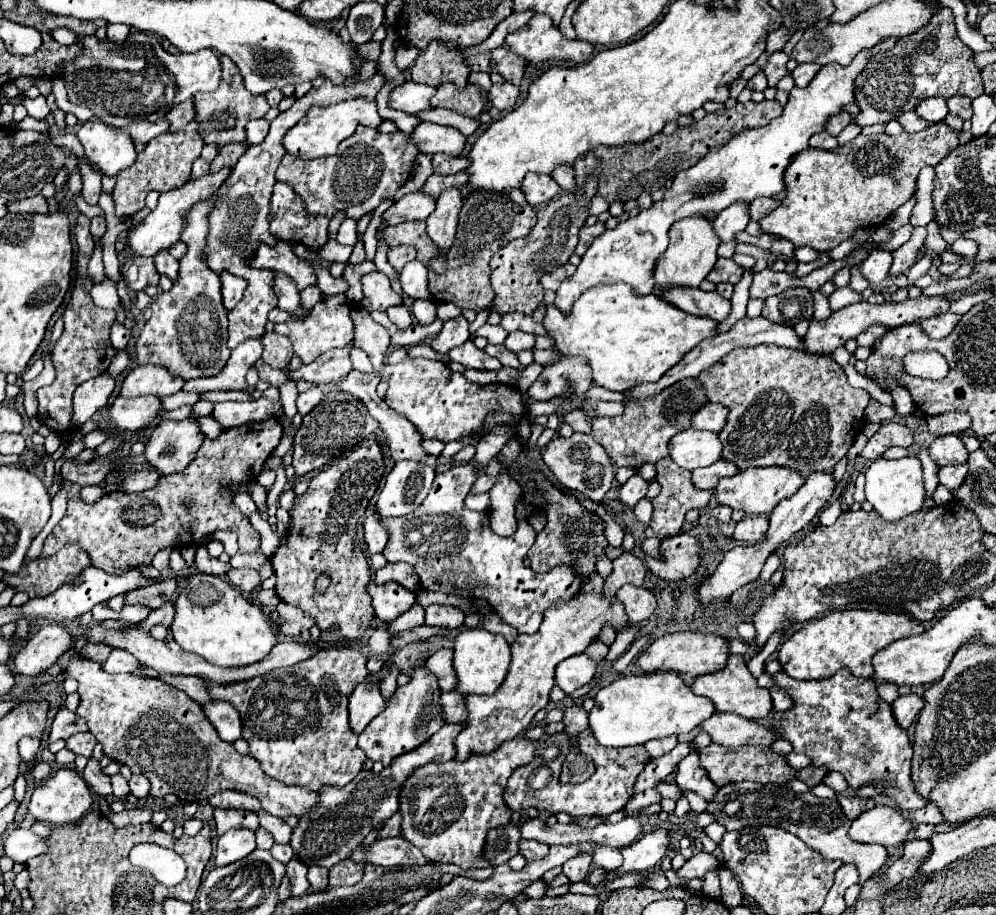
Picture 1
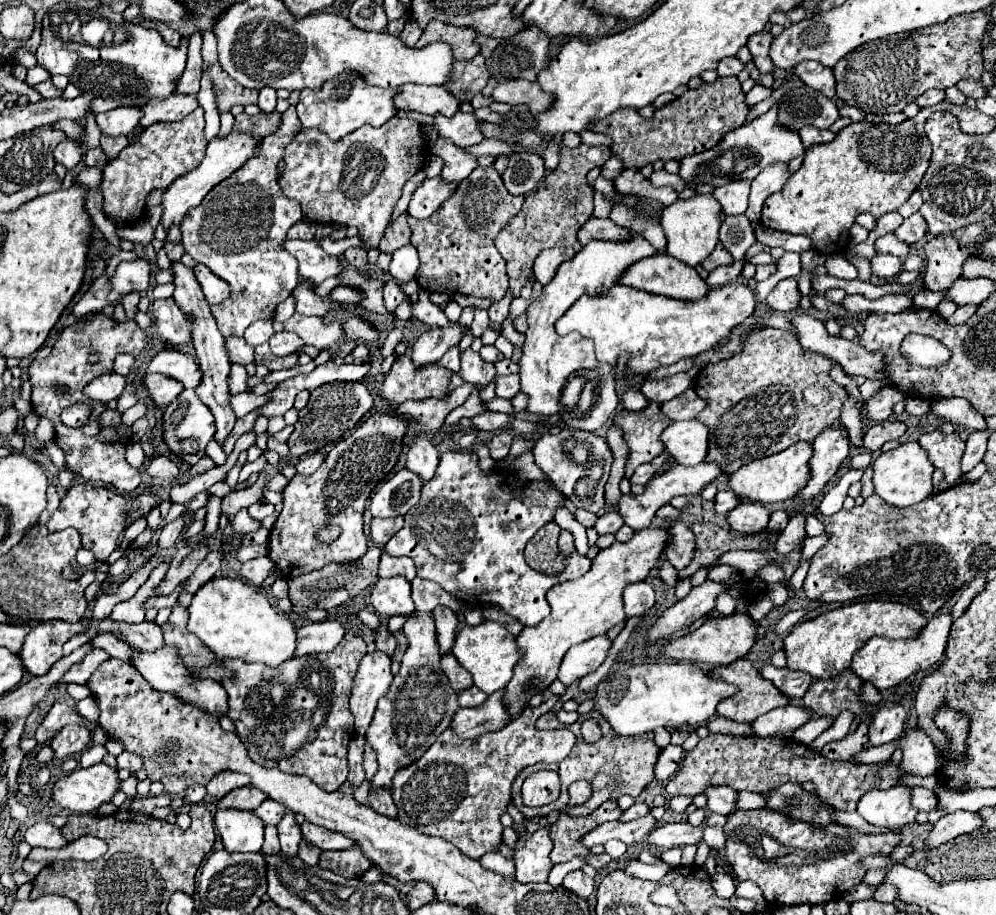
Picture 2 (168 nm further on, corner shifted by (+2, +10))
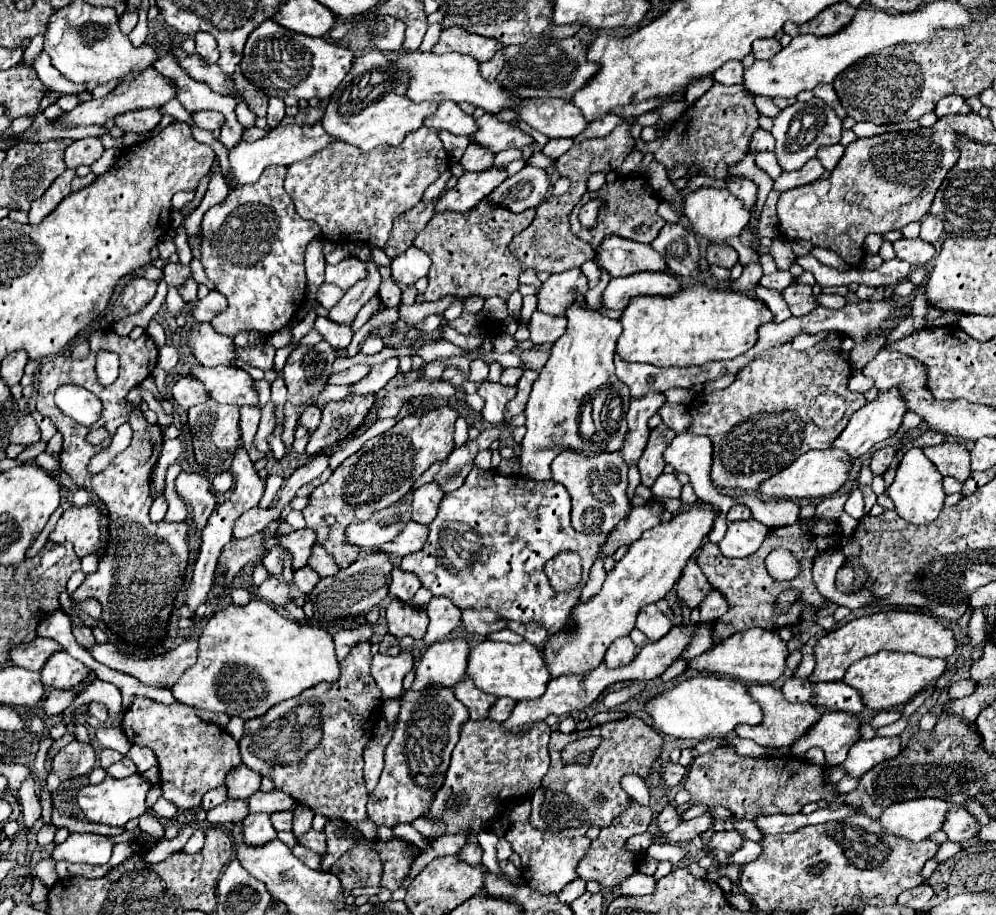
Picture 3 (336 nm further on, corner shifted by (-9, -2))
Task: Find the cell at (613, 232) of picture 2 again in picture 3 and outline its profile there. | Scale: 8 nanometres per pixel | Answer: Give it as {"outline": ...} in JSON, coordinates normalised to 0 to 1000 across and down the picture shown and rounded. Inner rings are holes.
{"outline":[[[608,258],[598,275],[600,289],[616,304],[633,302],[639,297],[667,297],[667,282],[653,267],[639,267],[635,262],[622,262],[622,258]]]}

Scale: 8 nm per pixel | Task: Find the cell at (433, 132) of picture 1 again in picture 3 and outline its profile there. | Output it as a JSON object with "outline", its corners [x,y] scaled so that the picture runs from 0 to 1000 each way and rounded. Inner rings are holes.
{"outline":[[[486,125],[484,129],[478,131],[480,142],[472,151],[474,155],[492,162],[496,168],[508,164],[508,162],[524,162],[534,157],[534,151],[526,146],[522,140],[512,138],[510,133],[498,131],[496,125]]]}

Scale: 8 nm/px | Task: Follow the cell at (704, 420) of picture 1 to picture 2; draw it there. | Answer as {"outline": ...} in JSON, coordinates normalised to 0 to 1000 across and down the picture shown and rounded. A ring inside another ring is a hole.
{"outline":[[[694,424],[688,426],[684,433],[664,442],[664,450],[668,450],[674,461],[696,459],[704,450],[704,446],[708,446],[708,439]]]}

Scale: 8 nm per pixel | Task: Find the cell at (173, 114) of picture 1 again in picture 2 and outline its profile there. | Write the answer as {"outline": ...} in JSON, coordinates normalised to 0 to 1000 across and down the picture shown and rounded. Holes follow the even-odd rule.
{"outline":[[[194,35],[188,50],[188,74],[178,92],[180,103],[198,103],[200,101],[200,85],[202,85],[202,35]]]}

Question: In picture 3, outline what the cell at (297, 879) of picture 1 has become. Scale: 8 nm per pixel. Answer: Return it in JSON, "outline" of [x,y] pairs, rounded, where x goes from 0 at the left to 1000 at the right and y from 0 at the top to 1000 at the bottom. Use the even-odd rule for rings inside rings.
{"outline":[[[305,881],[295,887],[295,903],[293,903],[293,909],[295,909],[297,916],[305,914],[305,909],[309,909],[309,907],[313,905],[313,894],[315,894],[315,890],[313,890],[309,883],[305,883]]]}

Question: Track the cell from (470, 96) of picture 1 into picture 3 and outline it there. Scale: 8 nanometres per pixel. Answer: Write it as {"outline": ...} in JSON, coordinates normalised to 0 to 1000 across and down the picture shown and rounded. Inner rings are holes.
{"outline":[[[500,55],[494,66],[482,70],[482,79],[484,79],[484,83],[486,83],[488,87],[498,87],[498,83],[500,83],[502,77],[504,77],[504,72],[506,72],[506,61],[504,61],[504,55]]]}

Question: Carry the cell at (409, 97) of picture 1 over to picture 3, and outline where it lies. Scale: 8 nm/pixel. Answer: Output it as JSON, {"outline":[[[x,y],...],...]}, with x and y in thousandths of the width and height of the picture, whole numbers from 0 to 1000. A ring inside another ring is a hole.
{"outline":[[[440,111],[438,122],[428,127],[426,138],[434,138],[438,142],[450,142],[454,146],[464,149],[474,149],[478,144],[476,129],[464,122],[458,111]]]}

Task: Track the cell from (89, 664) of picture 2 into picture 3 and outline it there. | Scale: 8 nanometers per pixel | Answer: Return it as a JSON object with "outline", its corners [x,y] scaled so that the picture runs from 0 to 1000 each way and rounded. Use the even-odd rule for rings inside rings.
{"outline":[[[52,754],[44,767],[44,778],[46,780],[62,780],[74,765],[78,756],[74,754]]]}

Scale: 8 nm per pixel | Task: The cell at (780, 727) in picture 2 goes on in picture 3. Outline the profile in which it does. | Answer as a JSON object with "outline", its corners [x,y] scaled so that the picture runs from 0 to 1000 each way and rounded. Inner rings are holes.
{"outline":[[[829,778],[799,813],[791,820],[797,826],[807,826],[813,817],[821,815],[827,820],[829,837],[837,839],[849,831],[851,817],[861,809],[863,787],[851,778]]]}

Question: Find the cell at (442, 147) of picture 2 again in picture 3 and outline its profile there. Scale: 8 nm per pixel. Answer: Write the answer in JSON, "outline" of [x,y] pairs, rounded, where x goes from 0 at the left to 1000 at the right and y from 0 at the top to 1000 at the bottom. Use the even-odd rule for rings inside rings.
{"outline":[[[472,155],[462,179],[464,179],[466,188],[484,188],[496,179],[496,168],[490,162],[484,162],[484,160]]]}

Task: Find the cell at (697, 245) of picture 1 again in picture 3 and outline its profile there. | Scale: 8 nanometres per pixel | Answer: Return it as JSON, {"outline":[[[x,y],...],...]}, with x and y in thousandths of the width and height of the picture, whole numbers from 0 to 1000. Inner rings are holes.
{"outline":[[[703,205],[695,210],[687,223],[687,234],[691,238],[693,251],[711,267],[719,267],[719,269],[729,269],[729,262],[741,258],[743,251],[753,240],[753,232],[747,230],[745,221],[737,216],[731,208],[721,208],[721,205]]]}

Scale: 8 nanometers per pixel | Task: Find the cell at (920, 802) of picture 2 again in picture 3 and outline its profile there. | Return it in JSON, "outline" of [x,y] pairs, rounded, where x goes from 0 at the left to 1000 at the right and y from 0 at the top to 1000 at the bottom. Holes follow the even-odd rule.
{"outline":[[[956,879],[952,892],[948,892],[946,907],[950,909],[954,920],[968,920],[974,918],[984,907],[984,903],[978,896],[978,892],[974,892],[966,881]]]}

